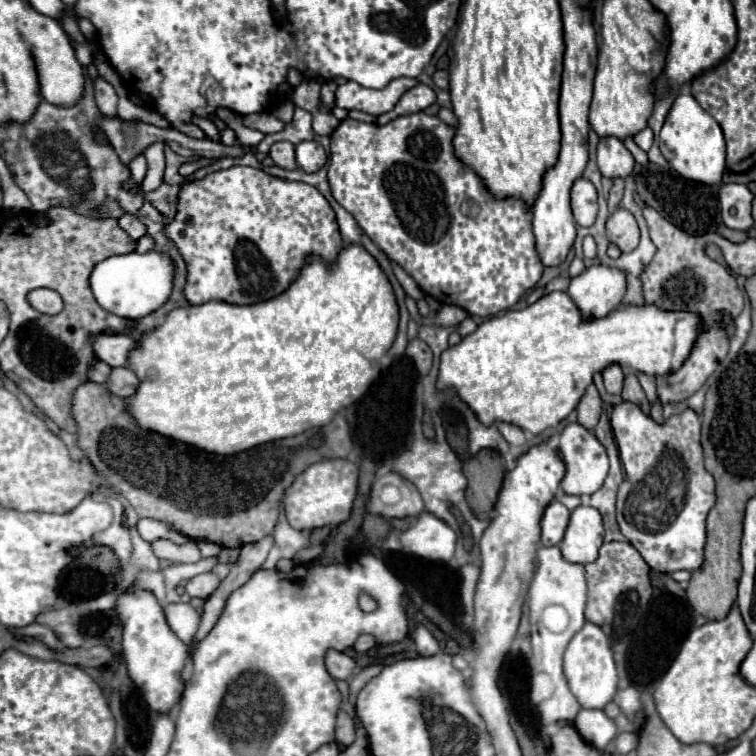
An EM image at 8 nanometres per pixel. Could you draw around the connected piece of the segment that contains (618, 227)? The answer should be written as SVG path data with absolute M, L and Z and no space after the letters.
M616 209L606 221L606 237L608 243L618 245L622 253L634 251L640 241L640 231L632 213L628 213L626 209Z

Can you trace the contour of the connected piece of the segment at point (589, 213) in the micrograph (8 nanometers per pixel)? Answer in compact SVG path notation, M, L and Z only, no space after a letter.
M576 179L572 185L572 213L574 221L582 227L588 227L594 223L598 213L596 203L596 189L588 179Z

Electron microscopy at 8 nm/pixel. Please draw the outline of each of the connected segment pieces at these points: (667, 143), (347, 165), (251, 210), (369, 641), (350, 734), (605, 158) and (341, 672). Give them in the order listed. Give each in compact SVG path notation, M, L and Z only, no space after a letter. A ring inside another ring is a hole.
M680 93L664 121L660 131L660 151L670 163L670 167L684 179L700 181L704 185L716 185L722 181L726 169L726 145L720 125L712 115L708 115L692 95Z
M422 111L398 117L388 125L344 119L330 137L332 157L327 177L334 199L356 217L366 235L396 261L426 295L440 303L458 305L470 315L490 317L516 305L518 299L538 283L544 267L534 247L530 209L516 199L494 199L480 177L454 157L452 137L454 127ZM464 203L472 207L464 211Z
M234 165L230 169L220 169L214 173L208 173L206 177L198 179L198 181L186 181L180 191L178 191L178 199L176 199L176 217L166 225L166 237L170 241L174 241L174 245L178 247L180 255L186 261L186 287L184 287L184 297L188 299L188 303L192 305L200 305L200 303L208 303L208 301L224 301L230 305L254 305L254 303L262 303L268 301L280 293L284 293L290 283L300 275L302 267L308 263L310 255L318 255L324 263L332 265L340 251L344 249L344 241L342 235L338 231L338 223L336 223L336 215L332 213L332 207L328 205L328 201L324 199L324 195L320 195L320 191L312 185L306 183L296 183L296 181L282 181L278 177L272 177L260 169L254 167L242 167L242 165Z
M360 635L358 641L354 643L354 649L356 649L358 653L368 653L374 645L376 645L376 639L374 639L372 635Z
M338 711L336 715L336 741L344 747L354 743L354 723L346 711Z
M600 137L596 155L598 169L604 177L628 177L634 169L634 157L618 137Z
M328 649L324 661L326 661L328 673L334 679L350 679L354 675L354 671L358 669L352 657L348 657L348 655L344 655L344 653L336 651L336 649Z

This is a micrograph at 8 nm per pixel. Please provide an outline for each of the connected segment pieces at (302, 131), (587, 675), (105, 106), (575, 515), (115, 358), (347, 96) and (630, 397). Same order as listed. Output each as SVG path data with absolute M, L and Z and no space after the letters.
M304 109L294 111L294 119L286 124L286 127L278 133L268 134L256 146L256 151L263 154L269 153L269 148L276 142L289 141L294 145L305 141L313 140L314 131L312 131L312 115Z
M586 621L586 625L572 637L564 653L564 675L568 679L570 691L578 699L578 703L586 709L604 709L606 703L612 701L618 683L618 671L612 657L612 647L606 633Z
M96 77L96 81L94 81L94 95L96 95L96 105L100 107L100 111L106 117L116 117L118 95L116 95L114 87L106 79Z
M580 505L570 513L566 535L557 547L560 548L566 561L584 565L596 561L602 537L604 537L604 527L600 511L594 507Z
M98 333L94 337L94 353L100 361L108 363L110 367L126 365L128 351L134 347L134 339L122 333Z
M400 77L400 79L390 81L390 85L386 85L384 89L366 89L354 81L348 81L338 87L336 105L348 111L356 109L356 111L364 111L378 117L382 113L392 111L396 103L400 101L400 97L408 89L412 89L416 83L418 83L416 79Z
M628 373L626 379L624 379L624 389L622 389L622 399L624 401L630 401L630 403L636 403L644 413L650 413L650 403L636 379L634 373Z

